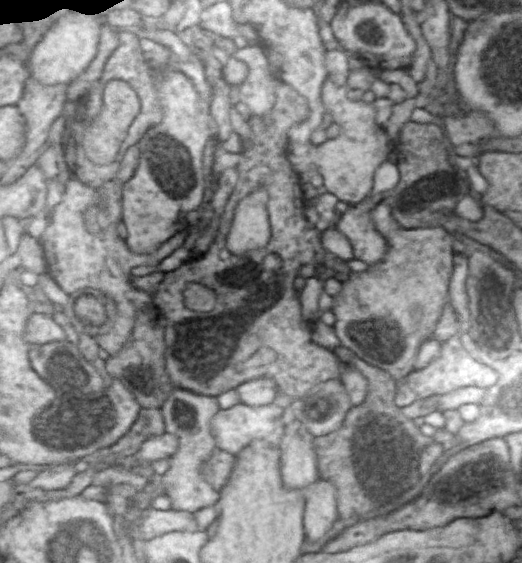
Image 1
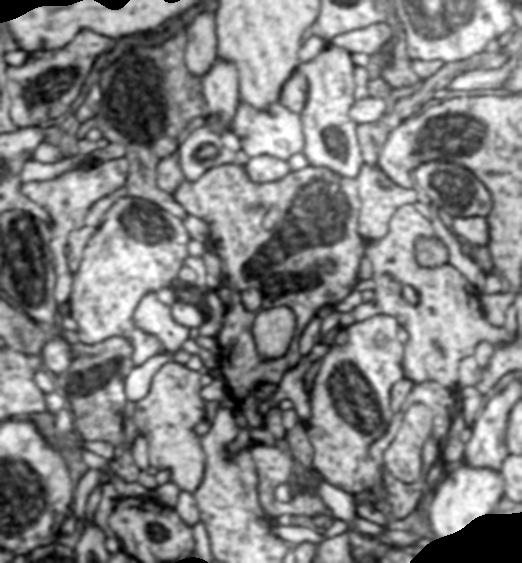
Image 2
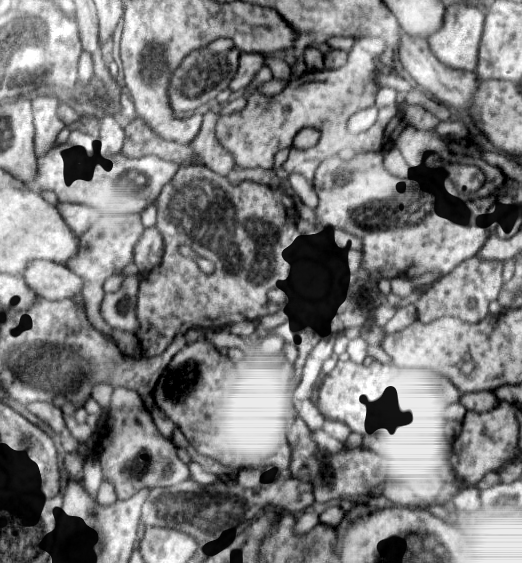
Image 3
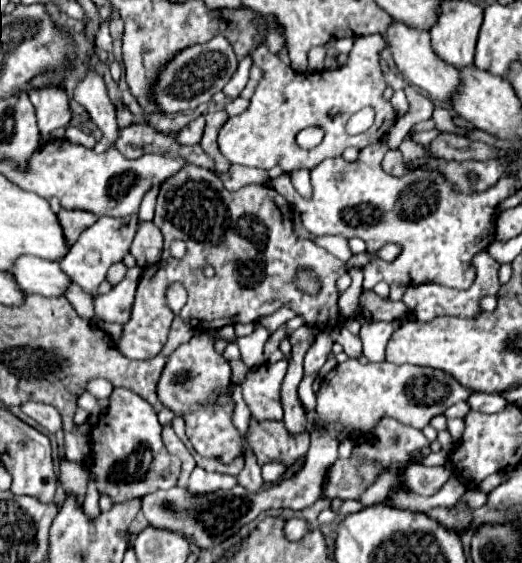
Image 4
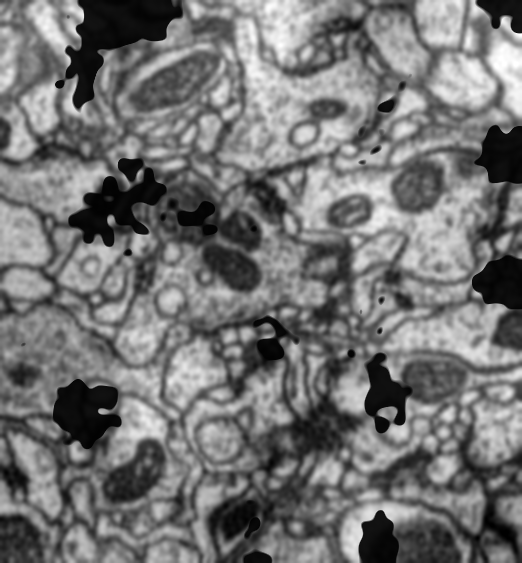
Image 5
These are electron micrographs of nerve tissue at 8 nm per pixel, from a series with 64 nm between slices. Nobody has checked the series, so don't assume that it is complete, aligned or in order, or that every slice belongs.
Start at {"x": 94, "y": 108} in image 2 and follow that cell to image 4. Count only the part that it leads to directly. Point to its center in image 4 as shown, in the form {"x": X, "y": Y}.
{"x": 49, "y": 418}

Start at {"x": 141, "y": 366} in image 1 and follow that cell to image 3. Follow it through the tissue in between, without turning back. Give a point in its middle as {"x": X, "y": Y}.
{"x": 207, "y": 151}

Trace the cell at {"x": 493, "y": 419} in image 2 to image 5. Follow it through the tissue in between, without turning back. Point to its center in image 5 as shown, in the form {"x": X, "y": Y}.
{"x": 391, "y": 30}

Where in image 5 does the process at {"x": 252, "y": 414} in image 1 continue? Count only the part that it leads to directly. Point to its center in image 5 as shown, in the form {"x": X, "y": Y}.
{"x": 84, "y": 272}

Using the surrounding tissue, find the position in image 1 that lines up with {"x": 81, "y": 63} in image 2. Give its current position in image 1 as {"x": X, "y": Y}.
{"x": 438, "y": 502}

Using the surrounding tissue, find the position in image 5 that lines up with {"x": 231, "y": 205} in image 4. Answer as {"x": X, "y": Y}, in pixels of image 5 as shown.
{"x": 227, "y": 207}

